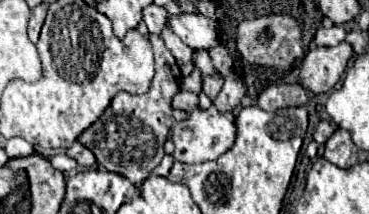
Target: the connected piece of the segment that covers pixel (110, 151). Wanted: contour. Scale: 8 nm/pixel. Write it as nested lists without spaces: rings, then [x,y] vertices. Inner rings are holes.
[[[148,35],[148,37],[152,41],[154,59],[156,59],[156,75],[152,79],[148,93],[144,95],[118,93],[112,99],[110,107],[104,111],[104,115],[98,119],[98,123],[94,123],[78,137],[78,141],[94,153],[100,165],[104,165],[112,173],[124,175],[134,185],[140,185],[160,165],[164,157],[162,145],[174,121],[170,103],[172,103],[172,97],[178,93],[180,89],[178,81],[182,79],[180,67],[174,55],[166,49],[162,37],[156,37],[156,35]],[[176,67],[178,67],[178,75],[176,75]]]

